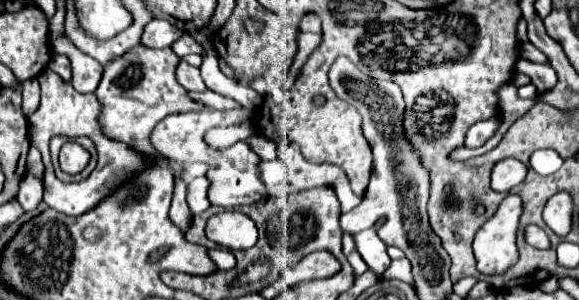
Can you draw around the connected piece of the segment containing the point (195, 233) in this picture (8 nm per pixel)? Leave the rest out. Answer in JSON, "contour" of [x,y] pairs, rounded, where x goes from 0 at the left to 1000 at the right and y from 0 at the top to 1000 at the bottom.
{"contour":[[[363,690],[363,697],[356,697],[356,710],[345,710],[342,723],[335,723],[328,763],[321,770],[321,797],[325,797],[328,810],[345,810],[345,817],[352,817],[352,823],[377,823],[377,810],[363,803],[363,797],[356,790],[356,777],[352,777],[352,757],[356,757],[359,730],[363,730],[366,717],[377,717],[377,710],[383,710],[383,697]]]}

